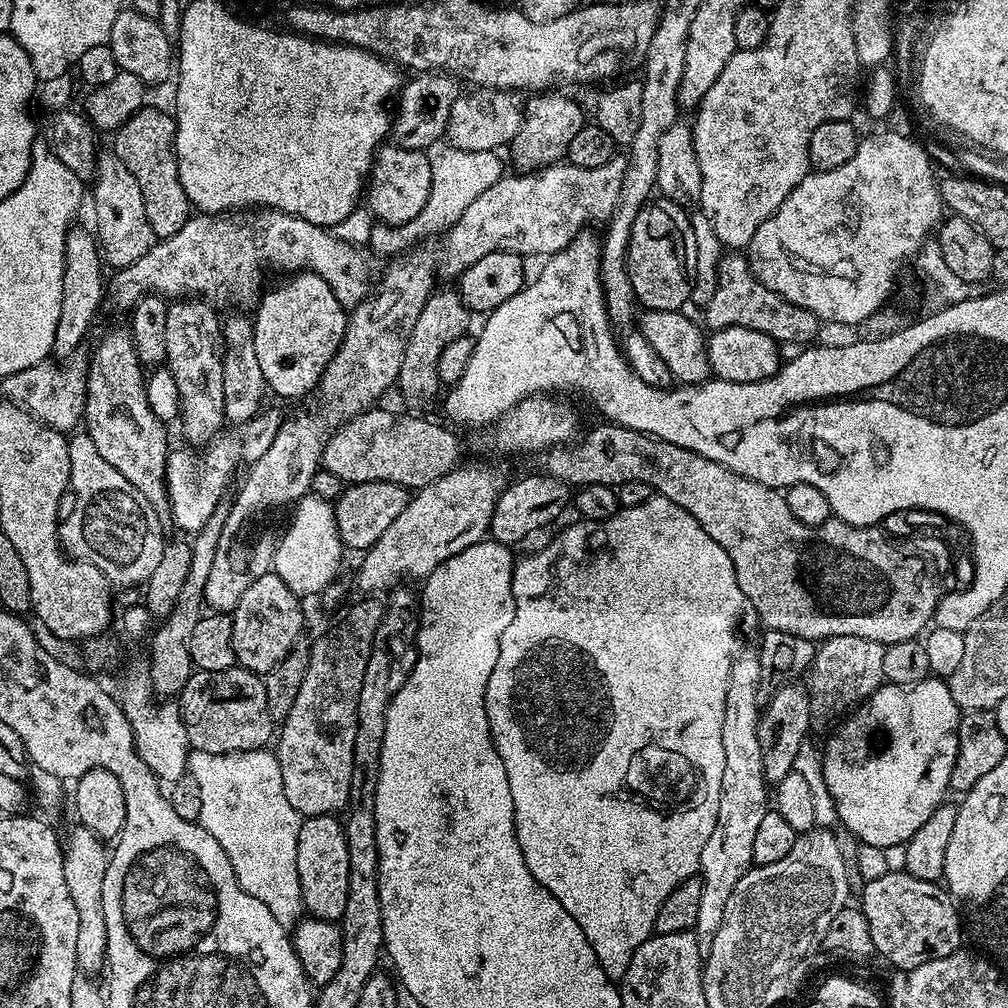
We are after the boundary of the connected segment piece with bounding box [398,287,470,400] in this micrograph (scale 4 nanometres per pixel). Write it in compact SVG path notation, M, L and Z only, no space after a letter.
M455 287L433 291L426 306L422 306L422 314L418 314L418 322L414 322L414 330L410 330L410 342L406 342L406 354L402 354L402 370L398 381L398 389L408 400L428 400L442 388L438 378L438 360L442 358L442 350L454 342L454 338L462 338L468 331L470 313L462 302L459 291Z

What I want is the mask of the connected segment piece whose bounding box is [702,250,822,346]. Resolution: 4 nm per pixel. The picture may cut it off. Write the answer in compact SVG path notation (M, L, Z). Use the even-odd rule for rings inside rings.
M732 250L721 255L716 265L718 283L714 294L703 305L703 323L709 324L709 329L729 328L730 326L746 326L746 330L762 330L762 334L770 334L781 345L798 344L808 346L820 332L822 321L810 310L802 306L794 306L794 302L786 302L774 290L767 288L758 277L749 271L747 255Z

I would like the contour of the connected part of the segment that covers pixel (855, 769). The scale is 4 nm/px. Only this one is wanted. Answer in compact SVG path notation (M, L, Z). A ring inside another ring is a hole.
M929 678L917 684L885 683L882 690L875 692L859 709L860 720L868 732L856 732L855 722L848 718L829 738L828 745L823 745L825 782L836 807L837 818L844 826L843 831L861 845L899 849L907 844L918 826L934 814L937 806L945 803L947 796L944 795L949 795L958 754L956 727L960 725L962 715L960 707L951 698L947 683L940 678Z

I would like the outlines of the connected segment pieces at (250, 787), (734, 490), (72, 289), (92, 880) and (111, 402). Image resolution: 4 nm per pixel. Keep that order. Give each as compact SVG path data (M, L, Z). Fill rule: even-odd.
M255 748L249 752L222 755L193 749L188 756L187 771L200 786L202 810L198 822L214 834L214 838L218 838L218 846L226 850L226 858L230 858L230 866L234 866L234 874L242 890L246 890L246 894L254 894L254 898L258 898L258 902L262 902L262 906L278 918L283 928L291 929L301 919L304 907L302 886L298 882L298 830L302 817L286 798L275 751Z
M600 422L597 428L590 429L584 437L582 436L575 442L549 448L547 452L543 453L543 475L558 478L569 486L605 484L611 488L616 488L626 482L646 482L646 486L650 486L653 493L670 498L670 502L682 506L682 510L689 512L702 526L702 530L706 530L706 534L710 534L710 538L714 538L714 542L718 542L718 546L722 546L726 550L726 554L730 554L736 581L742 590L744 599L750 605L750 608L753 608L760 615L760 620L764 623L763 627L765 629L782 630L813 642L823 642L835 636L849 636L850 638L866 638L870 642L878 642L887 646L894 642L906 642L907 640L917 639L933 623L936 608L940 604L940 599L946 595L946 589L949 587L949 585L947 586L948 571L952 568L952 556L948 553L947 546L938 537L923 536L920 532L914 533L913 536L891 536L884 529L884 526L863 528L857 524L851 524L845 520L837 520L835 518L822 522L822 526L806 526L802 522L798 522L798 518L794 518L794 514L790 514L790 506L786 506L783 491L766 486L762 482L754 482L745 476L739 476L734 470L730 470L718 462L702 458L702 454L694 454L682 446L674 446L665 440L648 436L645 432L630 430L626 426L611 422Z
M79 226L68 230L64 251L64 277L62 278L62 314L58 314L58 330L54 332L53 353L58 357L72 358L77 355L84 335L96 320L100 303L106 300L106 272L102 267L99 243L91 231ZM76 352L76 353L75 353Z
M84 825L75 829L64 842L63 870L74 910L78 913L78 943L76 962L81 973L94 976L103 973L108 959L108 939L106 938L106 914L102 914L102 885L108 865L109 851L105 841Z
M116 328L92 352L88 370L88 397L84 407L83 427L98 446L98 454L130 482L154 506L161 524L172 524L172 507L168 501L166 462L170 445L165 421L150 410L146 387L146 368L134 350L131 331Z

